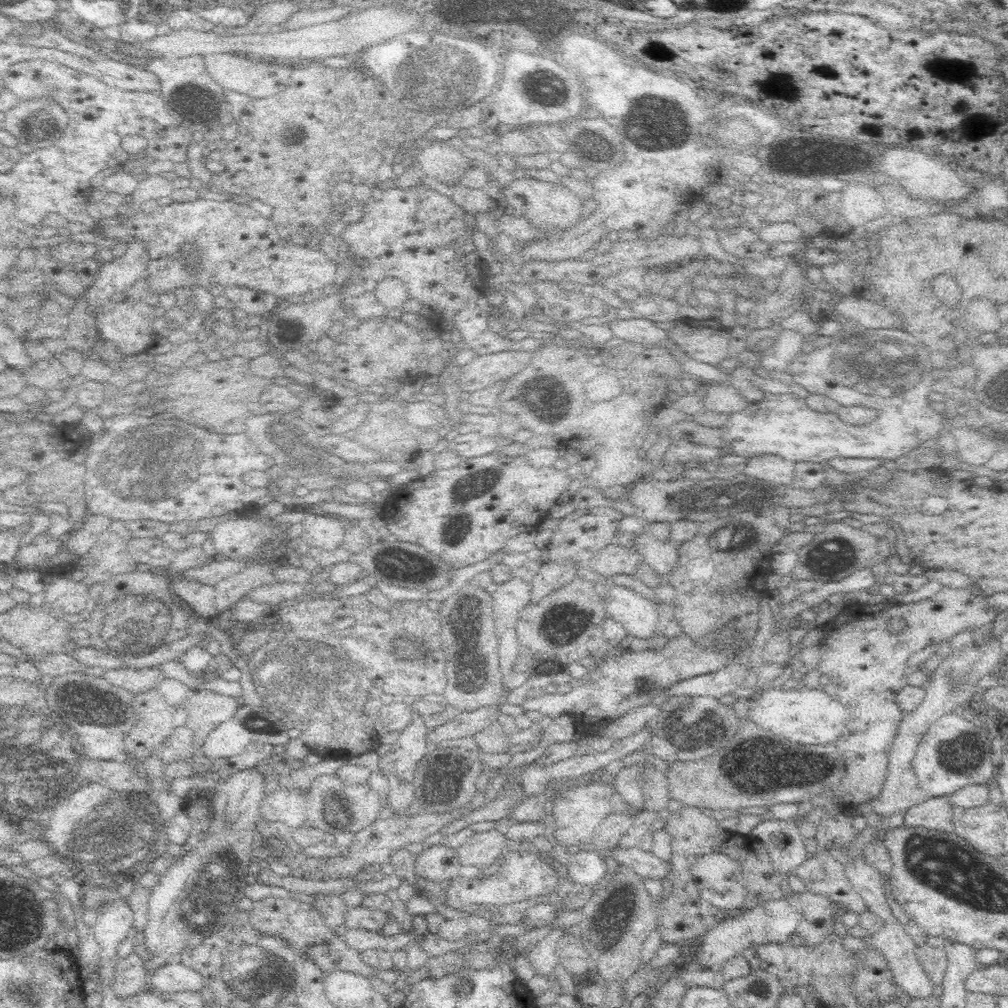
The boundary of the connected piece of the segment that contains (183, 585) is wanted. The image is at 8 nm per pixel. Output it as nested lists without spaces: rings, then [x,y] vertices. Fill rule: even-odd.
[[[174,580],[172,592],[194,610],[194,619],[206,621],[210,616],[216,616],[218,610],[214,606],[214,592],[212,586],[198,584],[198,582],[186,582],[186,580]]]

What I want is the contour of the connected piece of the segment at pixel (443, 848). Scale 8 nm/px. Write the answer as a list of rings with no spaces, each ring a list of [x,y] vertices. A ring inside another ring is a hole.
[[[439,845],[428,847],[417,858],[414,871],[419,878],[430,882],[444,883],[450,880],[458,872],[458,856],[450,845]]]

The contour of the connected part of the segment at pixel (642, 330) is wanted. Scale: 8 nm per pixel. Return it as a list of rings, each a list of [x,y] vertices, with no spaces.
[[[614,320],[610,324],[610,332],[614,332],[614,336],[620,336],[624,340],[634,340],[640,344],[672,344],[666,338],[666,332],[656,328],[654,322],[648,320]]]

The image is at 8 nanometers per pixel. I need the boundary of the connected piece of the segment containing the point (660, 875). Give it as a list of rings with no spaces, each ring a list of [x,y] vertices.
[[[615,848],[614,858],[618,860],[620,866],[626,866],[643,879],[661,881],[664,878],[670,878],[673,869],[670,862],[665,862],[649,851],[638,848]]]

